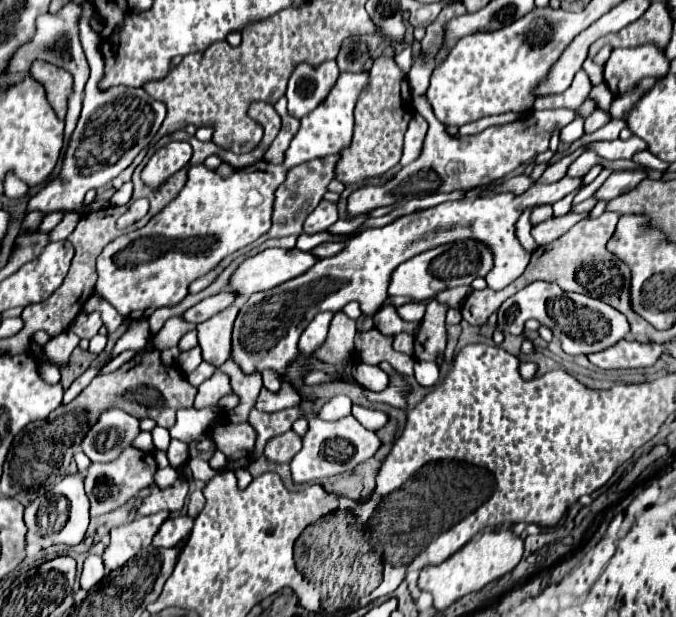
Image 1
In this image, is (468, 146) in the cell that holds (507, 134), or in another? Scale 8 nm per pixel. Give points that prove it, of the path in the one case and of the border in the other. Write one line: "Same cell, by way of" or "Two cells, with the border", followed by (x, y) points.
Same cell, by way of (484, 156)

